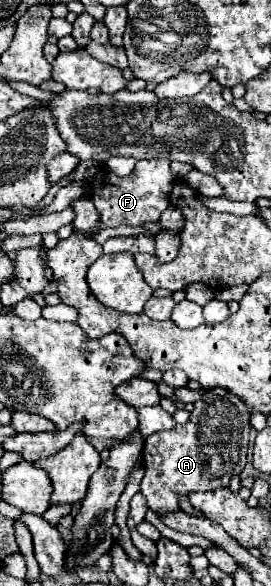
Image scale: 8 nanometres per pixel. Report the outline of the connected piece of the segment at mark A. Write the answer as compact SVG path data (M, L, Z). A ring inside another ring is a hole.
M224 388L204 392L206 398L194 404L188 424L176 424L176 428L168 432L156 432L144 442L142 462L146 474L140 492L154 512L176 512L178 496L228 486L236 468L240 474L246 466L250 430L250 412L246 404Z

